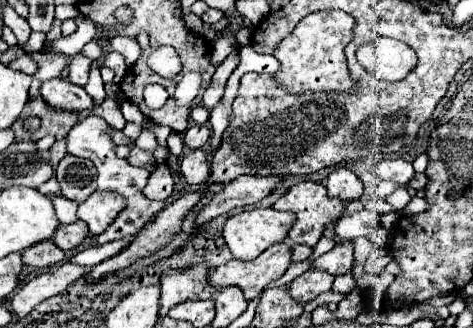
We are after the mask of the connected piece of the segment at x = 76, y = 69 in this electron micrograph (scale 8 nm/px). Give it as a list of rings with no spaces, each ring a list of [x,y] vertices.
[[[83,53],[75,55],[71,59],[71,73],[69,73],[69,81],[75,83],[75,85],[81,85],[85,87],[87,81],[89,81],[89,69],[91,69],[91,59],[87,59]]]

